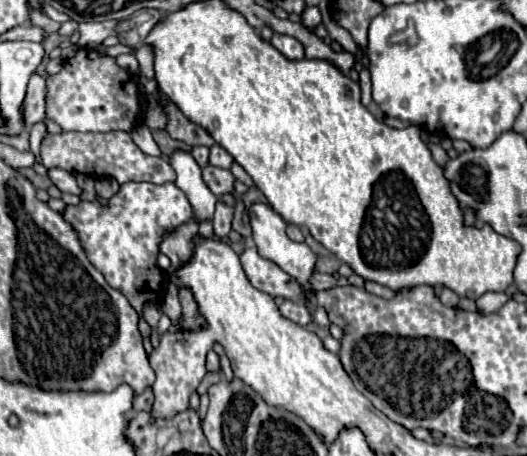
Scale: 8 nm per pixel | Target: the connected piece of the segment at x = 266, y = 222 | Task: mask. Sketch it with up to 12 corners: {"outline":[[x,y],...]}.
{"outline":[[268,205],[250,207],[254,243],[264,259],[296,279],[314,307],[316,255],[286,235]]}

